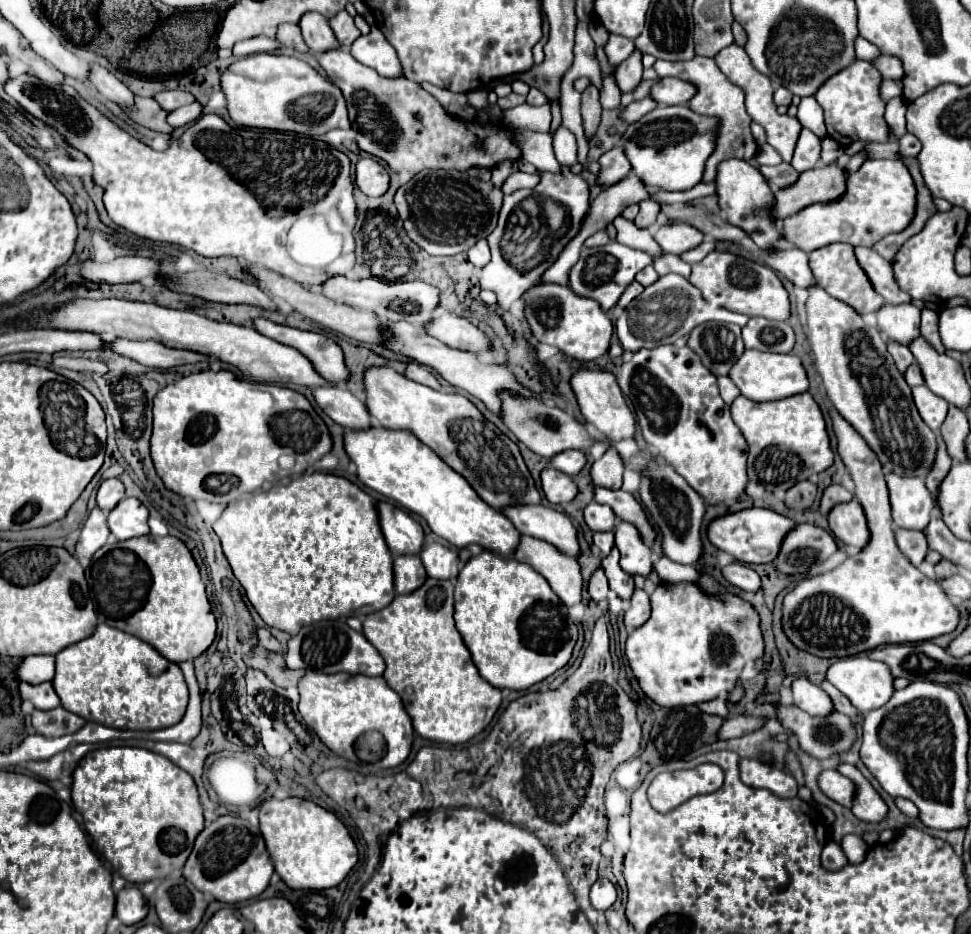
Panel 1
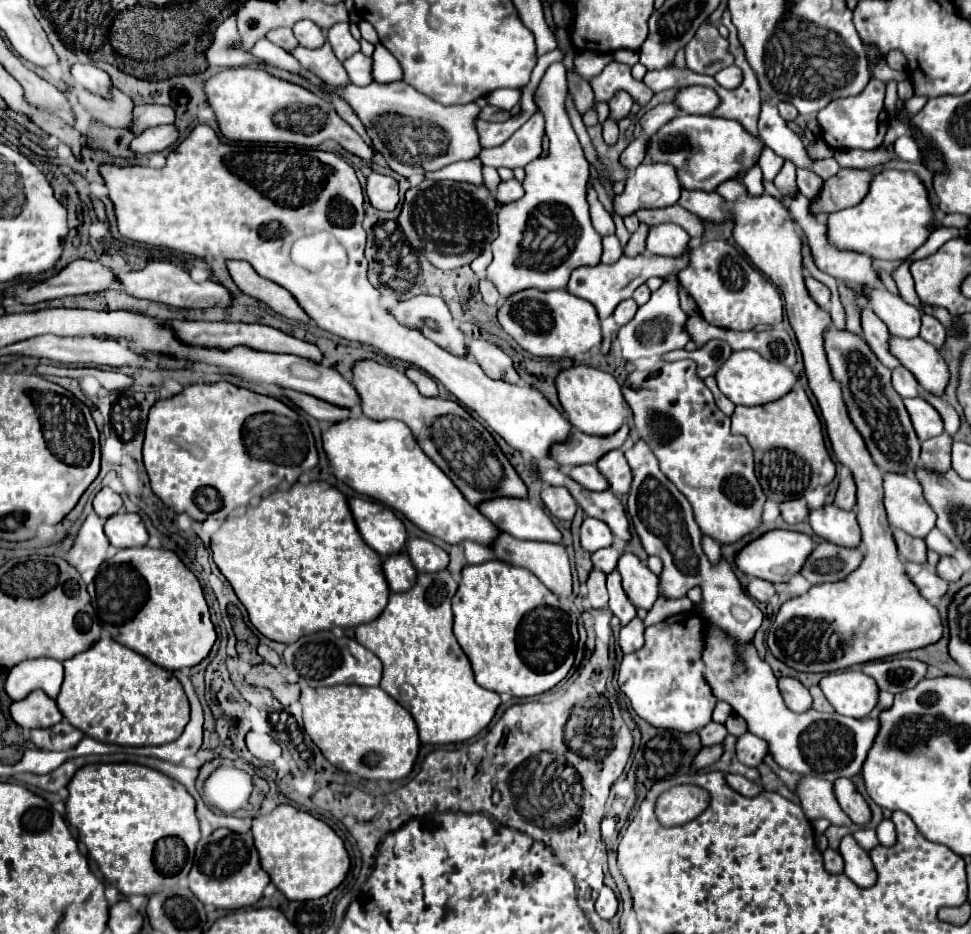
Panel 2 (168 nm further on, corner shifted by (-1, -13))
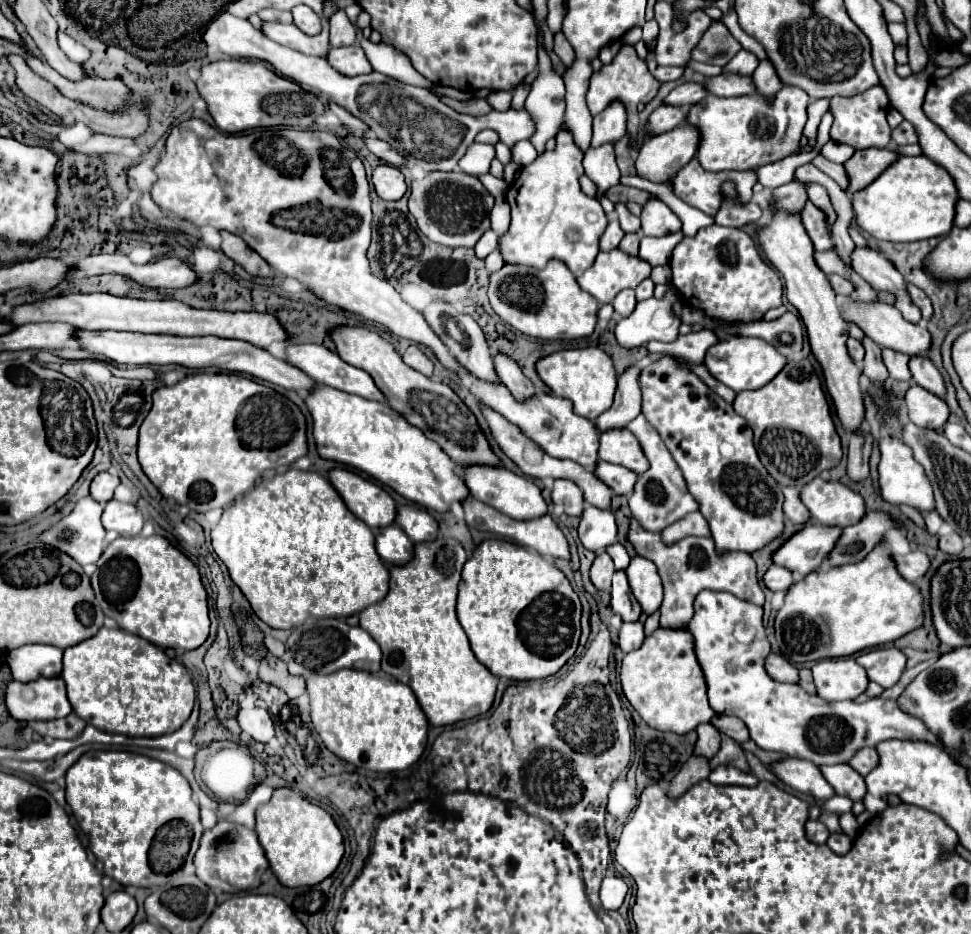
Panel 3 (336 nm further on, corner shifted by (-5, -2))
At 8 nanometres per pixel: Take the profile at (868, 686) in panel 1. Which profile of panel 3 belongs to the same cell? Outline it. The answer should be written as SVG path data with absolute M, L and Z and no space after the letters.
M853 658L839 660L821 660L813 668L813 682L817 694L827 700L855 700L867 688L867 674Z

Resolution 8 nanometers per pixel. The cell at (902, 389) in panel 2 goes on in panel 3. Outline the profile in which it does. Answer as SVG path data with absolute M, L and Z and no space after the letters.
M883 348L881 354L883 354L883 364L889 370L889 378L911 380L911 372L907 370L907 360L909 360L907 354L901 354L901 352L895 352L895 350L889 350L889 348Z

